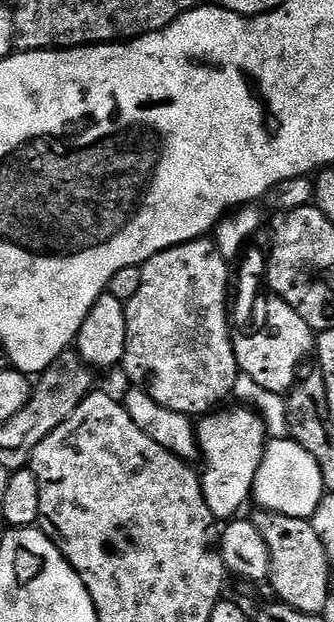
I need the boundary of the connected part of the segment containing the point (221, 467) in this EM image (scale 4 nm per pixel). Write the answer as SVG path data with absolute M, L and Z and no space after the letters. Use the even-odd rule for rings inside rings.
M242 405L223 410L206 414L198 422L197 443L200 458L202 462L205 461L201 485L208 510L214 520L227 523L234 520L245 503L251 499L269 436L256 410Z

